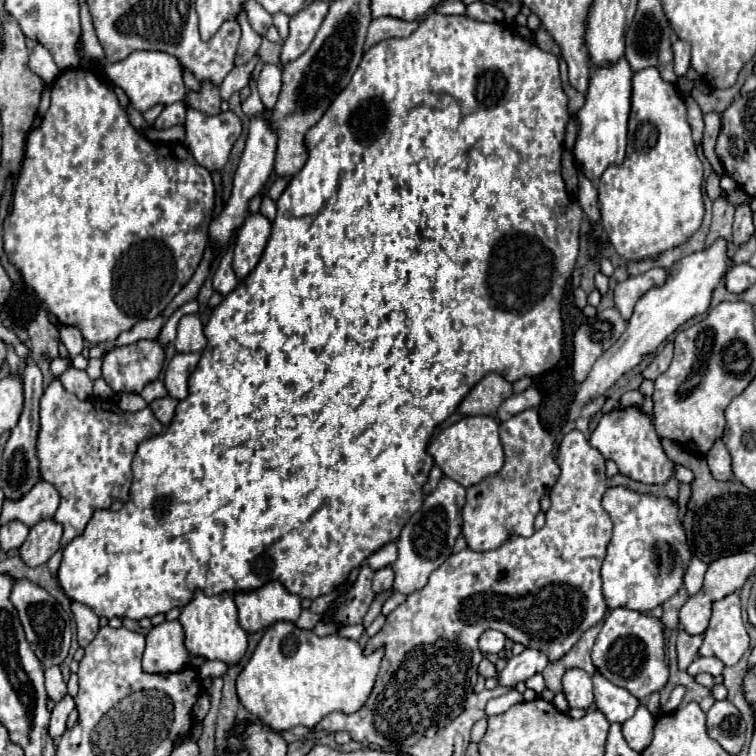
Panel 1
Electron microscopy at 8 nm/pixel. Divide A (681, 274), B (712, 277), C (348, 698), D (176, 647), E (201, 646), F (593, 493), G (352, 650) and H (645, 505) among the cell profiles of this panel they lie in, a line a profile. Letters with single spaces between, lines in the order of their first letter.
A B
C G
D
E
F
H

